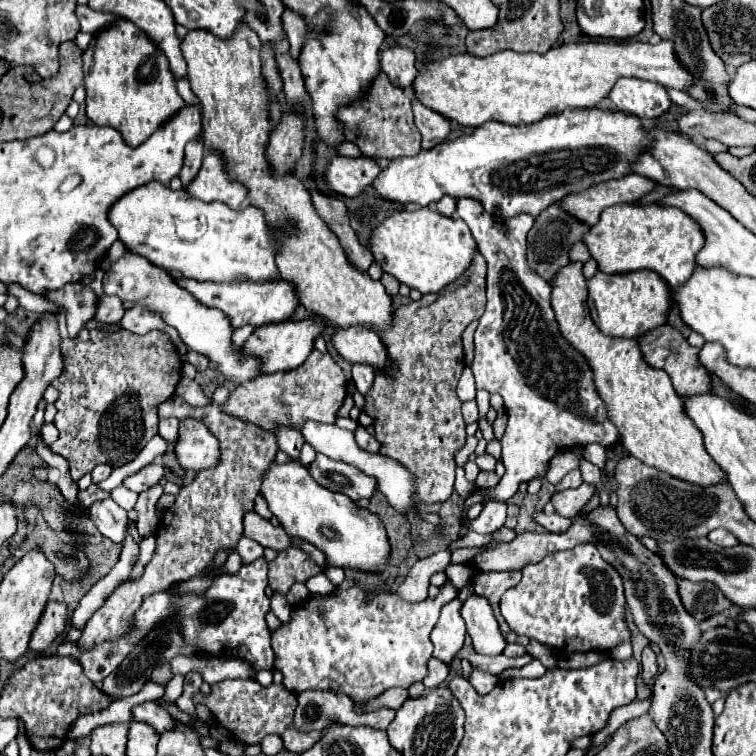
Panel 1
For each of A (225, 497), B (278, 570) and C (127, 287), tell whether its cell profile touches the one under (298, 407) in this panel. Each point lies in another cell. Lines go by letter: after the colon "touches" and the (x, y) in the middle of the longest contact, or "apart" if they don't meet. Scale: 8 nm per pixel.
A: touches (241, 420)
B: apart
C: touches (249, 379)

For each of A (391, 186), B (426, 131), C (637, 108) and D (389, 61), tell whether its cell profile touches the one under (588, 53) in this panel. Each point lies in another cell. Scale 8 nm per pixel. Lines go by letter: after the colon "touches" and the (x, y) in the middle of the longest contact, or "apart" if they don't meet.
A: touches (537, 121)
B: touches (431, 109)
C: touches (634, 77)
D: touches (414, 78)

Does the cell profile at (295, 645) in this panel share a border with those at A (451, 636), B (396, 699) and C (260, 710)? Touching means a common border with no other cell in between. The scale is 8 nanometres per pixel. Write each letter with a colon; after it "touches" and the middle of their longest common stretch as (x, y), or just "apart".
A: touches (436, 623)
B: touches (382, 693)
C: touches (288, 689)

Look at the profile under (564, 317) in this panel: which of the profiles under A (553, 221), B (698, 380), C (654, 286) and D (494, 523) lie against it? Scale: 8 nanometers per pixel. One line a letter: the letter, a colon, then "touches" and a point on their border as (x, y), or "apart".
A: touches (556, 273)
B: touches (657, 368)
C: touches (594, 322)
D: apart

